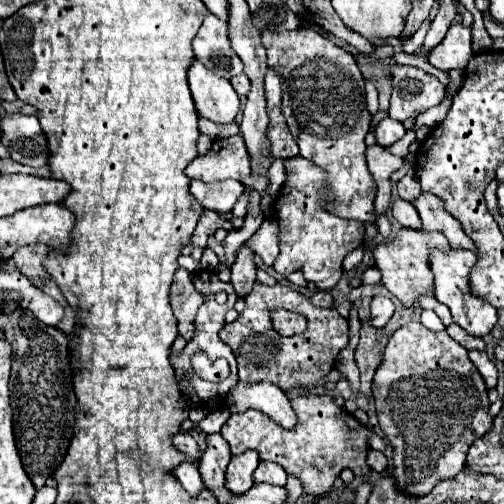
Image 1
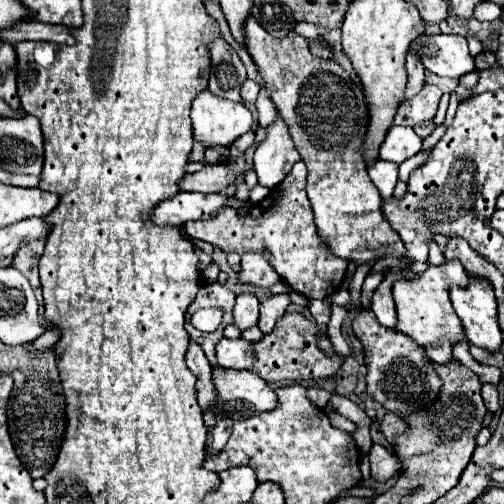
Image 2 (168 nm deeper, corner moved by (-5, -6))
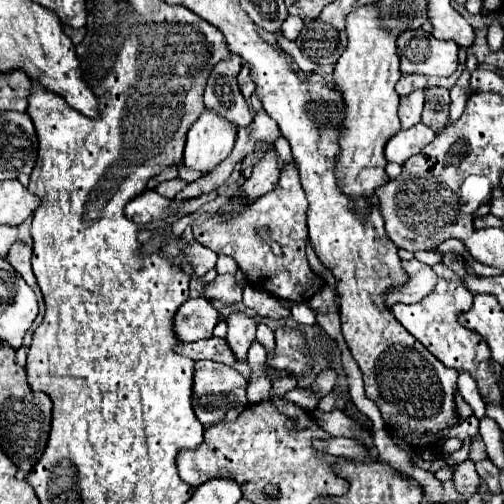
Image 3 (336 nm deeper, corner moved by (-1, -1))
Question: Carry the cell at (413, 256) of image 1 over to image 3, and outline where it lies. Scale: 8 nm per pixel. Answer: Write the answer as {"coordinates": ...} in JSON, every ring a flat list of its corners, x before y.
{"coordinates":[[440,277,434,291,428,293,422,301,412,303,412,305,394,305,390,311,404,325,404,329,408,333,412,333,446,367,468,371,476,379,484,401,492,401,492,403,502,405,502,393,498,387,498,379,494,377,494,373,490,371,490,365,488,365,488,361,490,361,488,345,484,343,484,339,476,331,466,329,458,323,458,313,466,311,468,307,472,307,472,293,466,289,466,285,456,279,442,279]]}

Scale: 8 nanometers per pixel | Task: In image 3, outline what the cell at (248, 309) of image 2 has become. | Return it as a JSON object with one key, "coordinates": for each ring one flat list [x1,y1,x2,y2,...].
{"coordinates":[[232,311,230,317,226,319,226,323,228,323,226,341,232,347,232,351,236,353,236,357,240,357,244,361,248,347,256,339,256,321,254,321,254,317,248,317,244,311]]}

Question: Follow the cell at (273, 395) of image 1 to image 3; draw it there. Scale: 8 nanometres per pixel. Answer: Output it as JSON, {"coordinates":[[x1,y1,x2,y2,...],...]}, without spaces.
{"coordinates":[[196,361,194,387,192,387,192,405,194,405,198,421,202,425,214,425,214,423,220,423,222,417,230,409,246,407,248,405,246,387,248,387,248,379,240,371,236,371,228,365,220,365,216,361]]}

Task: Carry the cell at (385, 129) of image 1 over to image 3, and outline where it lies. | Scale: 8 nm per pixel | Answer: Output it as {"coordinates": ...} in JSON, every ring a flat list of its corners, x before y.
{"coordinates":[[416,123,410,129,400,129,386,143,386,149,384,149,386,161,394,161,394,163,402,165,402,163,406,163,406,159,420,153,428,143,432,143,434,137,436,137,436,133,430,127,426,127,424,123]]}

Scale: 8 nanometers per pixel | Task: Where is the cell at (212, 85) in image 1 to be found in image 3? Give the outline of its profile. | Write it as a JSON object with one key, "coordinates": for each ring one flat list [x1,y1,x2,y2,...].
{"coordinates":[[206,107,188,131,184,165,210,173,232,151,236,131,236,125]]}

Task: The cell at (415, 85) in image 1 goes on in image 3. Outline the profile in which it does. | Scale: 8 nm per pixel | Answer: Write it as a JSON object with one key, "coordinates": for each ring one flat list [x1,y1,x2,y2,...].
{"coordinates":[[412,91,410,95,402,97,400,99,400,109,398,109,398,115,400,115,400,123,404,129,416,125,420,121,420,115,422,115,422,105,424,105,424,91]]}

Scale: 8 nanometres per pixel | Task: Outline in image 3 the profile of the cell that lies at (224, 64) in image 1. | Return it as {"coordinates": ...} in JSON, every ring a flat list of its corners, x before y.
{"coordinates":[[232,55,228,61,220,61,212,69,208,85,204,89,204,105,212,107,216,113,230,119,234,125,244,127,252,121,252,115,236,83,240,67,242,67,240,55]]}

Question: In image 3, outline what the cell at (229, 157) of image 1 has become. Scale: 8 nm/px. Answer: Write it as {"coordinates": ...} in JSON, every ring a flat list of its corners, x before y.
{"coordinates":[[170,179,170,181,160,183,160,185,156,187,156,191,158,191,160,195,164,195,164,197,176,197,186,185,188,185,188,183,182,181,182,179]]}

